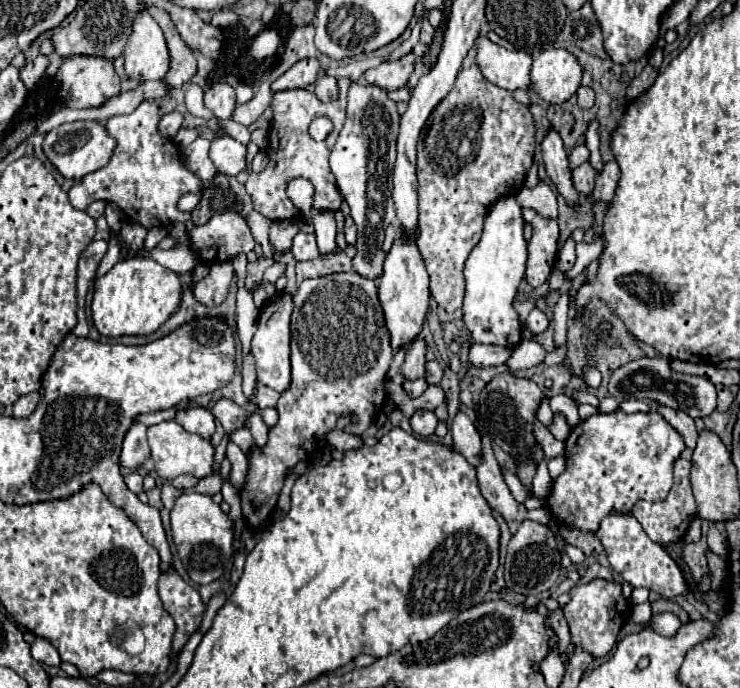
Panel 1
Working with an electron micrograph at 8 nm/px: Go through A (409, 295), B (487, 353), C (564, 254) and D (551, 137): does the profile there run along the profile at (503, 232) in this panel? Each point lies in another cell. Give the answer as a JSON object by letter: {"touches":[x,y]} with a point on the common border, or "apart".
{"A":"apart","B":{"touches":[493,344]},"C":"apart","D":"apart"}

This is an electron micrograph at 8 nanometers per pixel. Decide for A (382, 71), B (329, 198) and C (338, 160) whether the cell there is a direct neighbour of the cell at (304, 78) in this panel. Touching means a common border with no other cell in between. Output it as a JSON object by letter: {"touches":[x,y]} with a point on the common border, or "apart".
{"A":"apart","B":{"touches":[291,89]},"C":"apart"}

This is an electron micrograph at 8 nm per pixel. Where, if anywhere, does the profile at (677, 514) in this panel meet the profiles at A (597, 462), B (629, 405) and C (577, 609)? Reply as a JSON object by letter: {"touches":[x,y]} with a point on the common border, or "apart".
{"A":{"touches":[667,493]},"B":"apart","C":"apart"}

